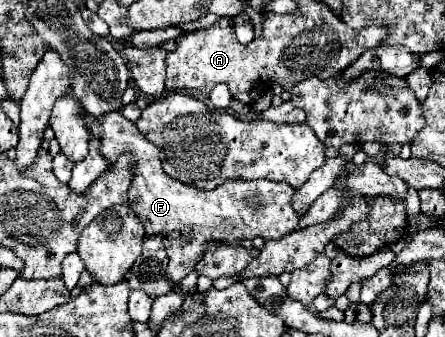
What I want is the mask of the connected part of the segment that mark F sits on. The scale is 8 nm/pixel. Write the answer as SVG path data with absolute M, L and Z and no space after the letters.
M112 112L100 120L88 118L88 126L92 136L102 140L100 152L106 156L108 164L116 162L122 152L134 154L134 180L128 190L130 206L136 218L142 222L146 234L162 234L164 244L170 256L168 276L174 284L186 278L196 262L202 258L206 244L212 240L224 240L228 244L240 244L242 238L272 238L278 240L296 230L300 222L300 214L292 206L292 194L296 192L286 182L272 180L234 180L224 182L216 190L200 190L196 186L182 184L170 178L162 170L162 162L158 156L158 148L148 142L134 126L134 122L126 120L120 112Z

